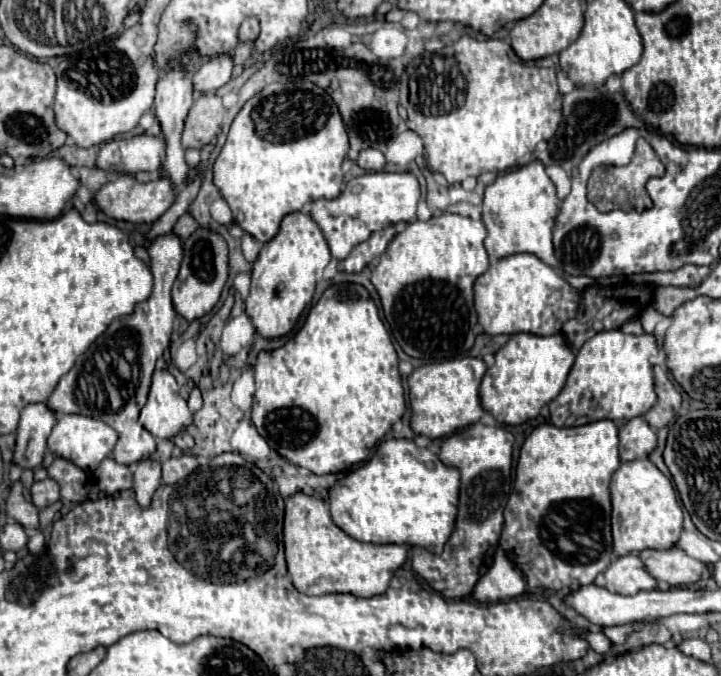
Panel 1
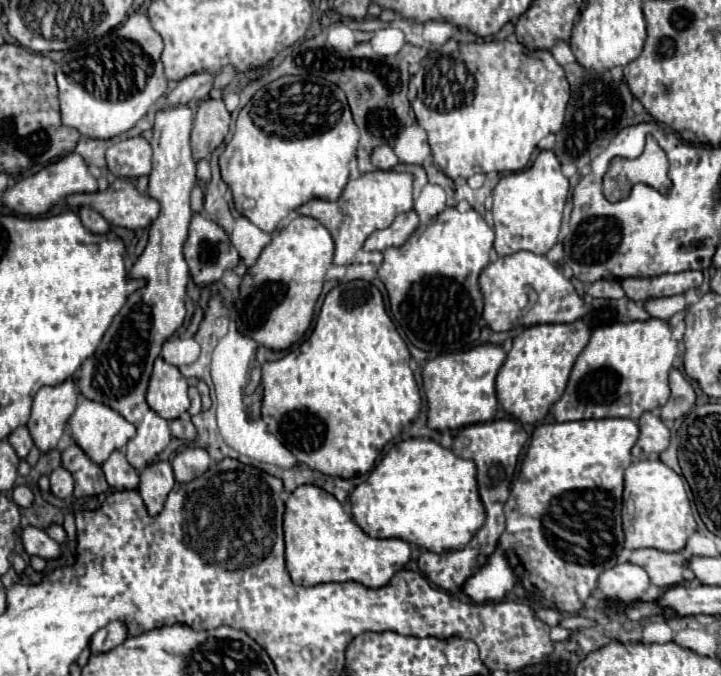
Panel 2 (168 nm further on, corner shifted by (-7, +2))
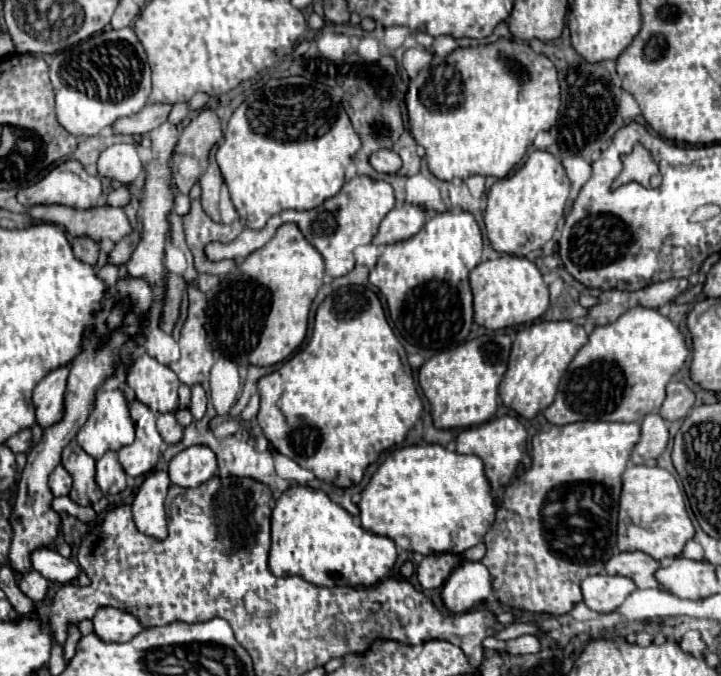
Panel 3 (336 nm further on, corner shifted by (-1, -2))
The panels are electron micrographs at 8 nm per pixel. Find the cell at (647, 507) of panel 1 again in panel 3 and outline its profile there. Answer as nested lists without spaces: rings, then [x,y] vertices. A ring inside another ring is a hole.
[[[630,465],[622,473],[622,495],[618,513],[618,549],[644,551],[654,559],[678,557],[688,539],[694,537],[694,525],[686,513],[682,491],[666,469],[658,465]]]

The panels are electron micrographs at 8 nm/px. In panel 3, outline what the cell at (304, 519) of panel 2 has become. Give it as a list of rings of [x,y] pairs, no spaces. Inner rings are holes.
[[[292,485],[272,509],[272,549],[270,571],[276,577],[298,575],[314,585],[368,587],[382,581],[398,557],[396,543],[362,529],[354,517],[330,501],[324,491]]]

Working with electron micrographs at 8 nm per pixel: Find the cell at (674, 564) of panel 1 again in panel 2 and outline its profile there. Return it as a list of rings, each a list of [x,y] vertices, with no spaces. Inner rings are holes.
[[[636,549],[628,561],[644,567],[652,585],[656,587],[678,585],[684,581],[688,571],[686,559],[680,553],[666,553],[658,549]]]

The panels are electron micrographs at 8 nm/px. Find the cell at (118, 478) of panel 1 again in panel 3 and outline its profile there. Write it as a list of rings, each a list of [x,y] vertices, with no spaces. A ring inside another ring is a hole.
[[[114,451],[104,453],[102,459],[96,461],[96,483],[104,495],[120,493],[128,487],[128,475],[118,463],[118,455]]]

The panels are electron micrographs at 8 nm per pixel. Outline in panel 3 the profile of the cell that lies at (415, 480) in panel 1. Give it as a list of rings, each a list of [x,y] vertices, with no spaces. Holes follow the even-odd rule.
[[[410,445],[392,451],[364,487],[358,509],[366,531],[390,537],[400,549],[420,555],[450,549],[464,553],[484,539],[496,513],[482,459],[452,453],[440,445]]]

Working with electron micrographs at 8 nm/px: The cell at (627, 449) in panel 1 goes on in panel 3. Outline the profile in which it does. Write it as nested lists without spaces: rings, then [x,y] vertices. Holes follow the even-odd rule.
[[[658,413],[646,415],[640,427],[642,427],[642,435],[630,457],[634,465],[640,465],[648,459],[658,459],[668,445],[668,427]]]

